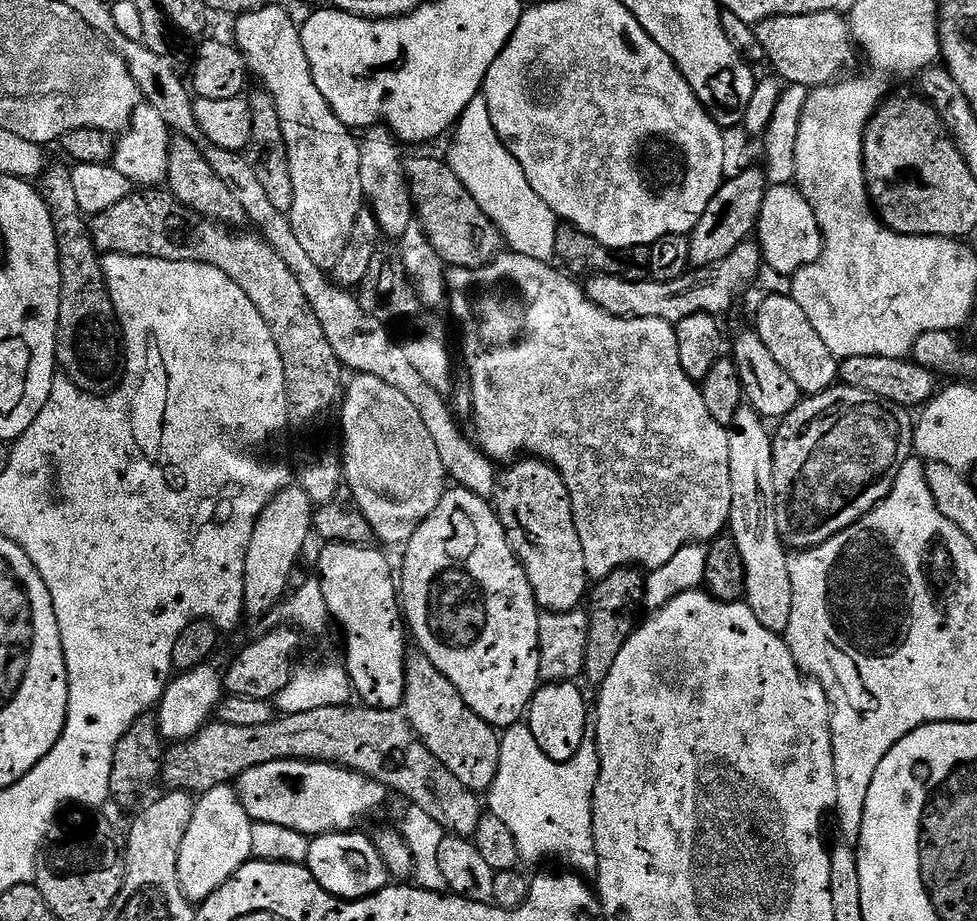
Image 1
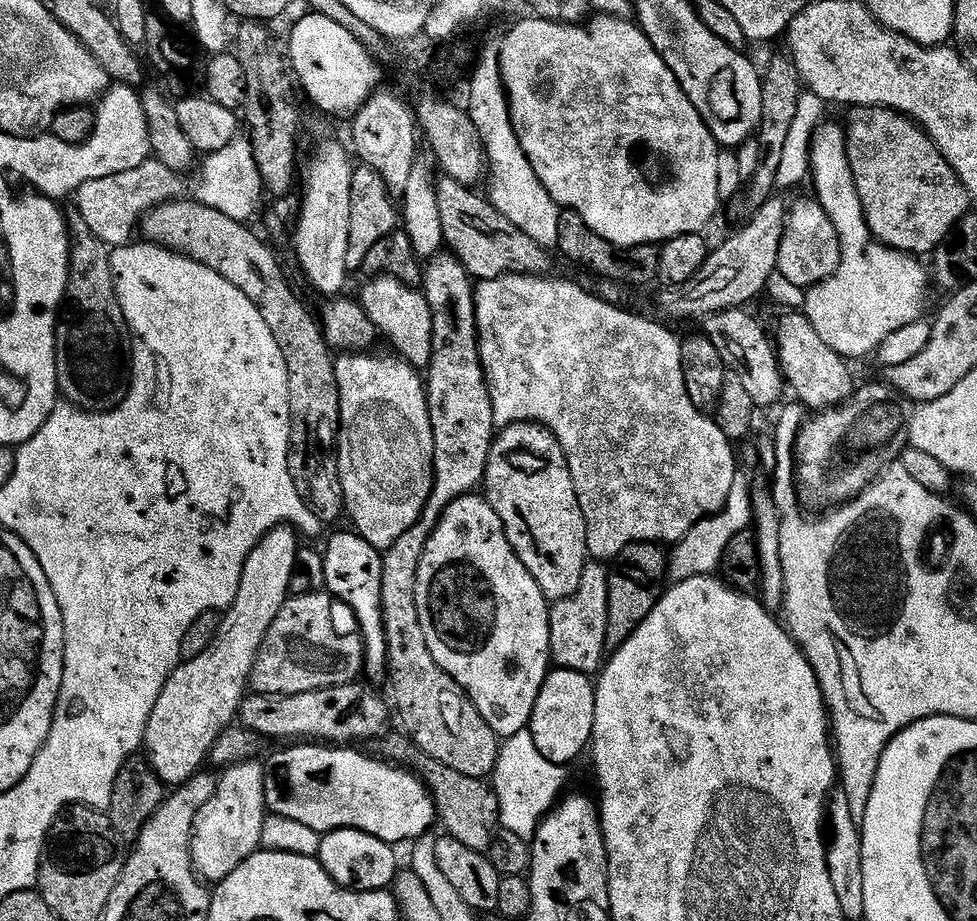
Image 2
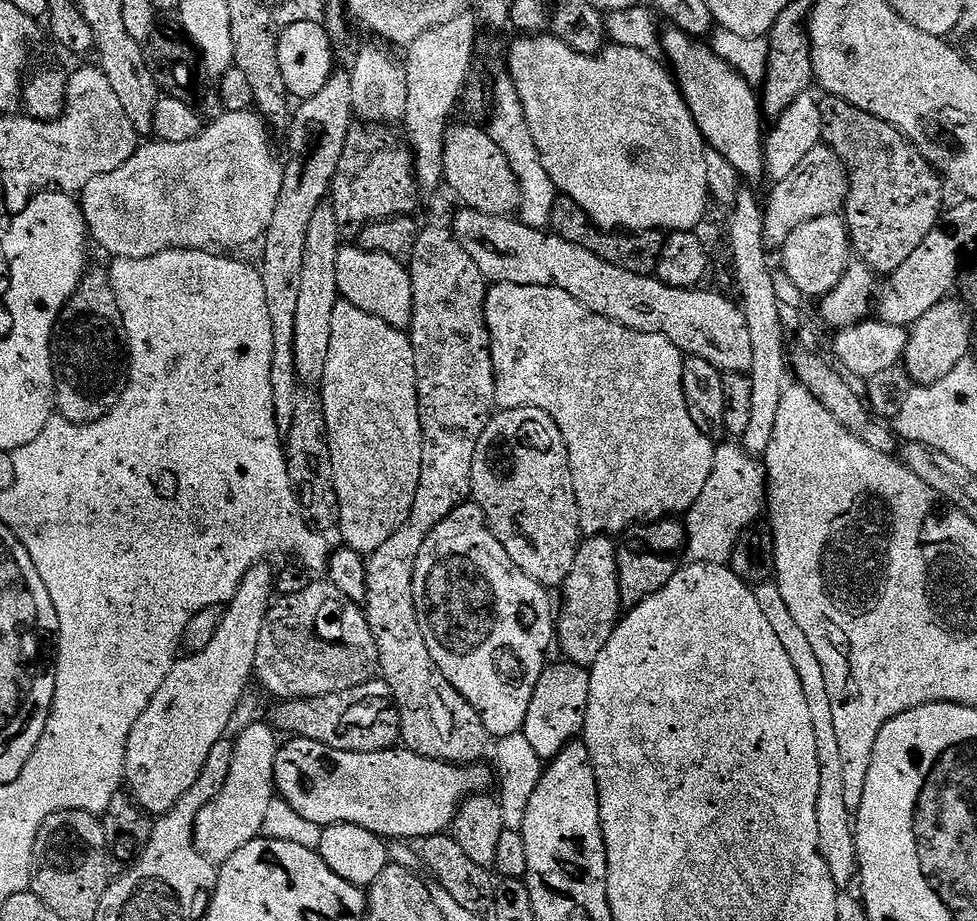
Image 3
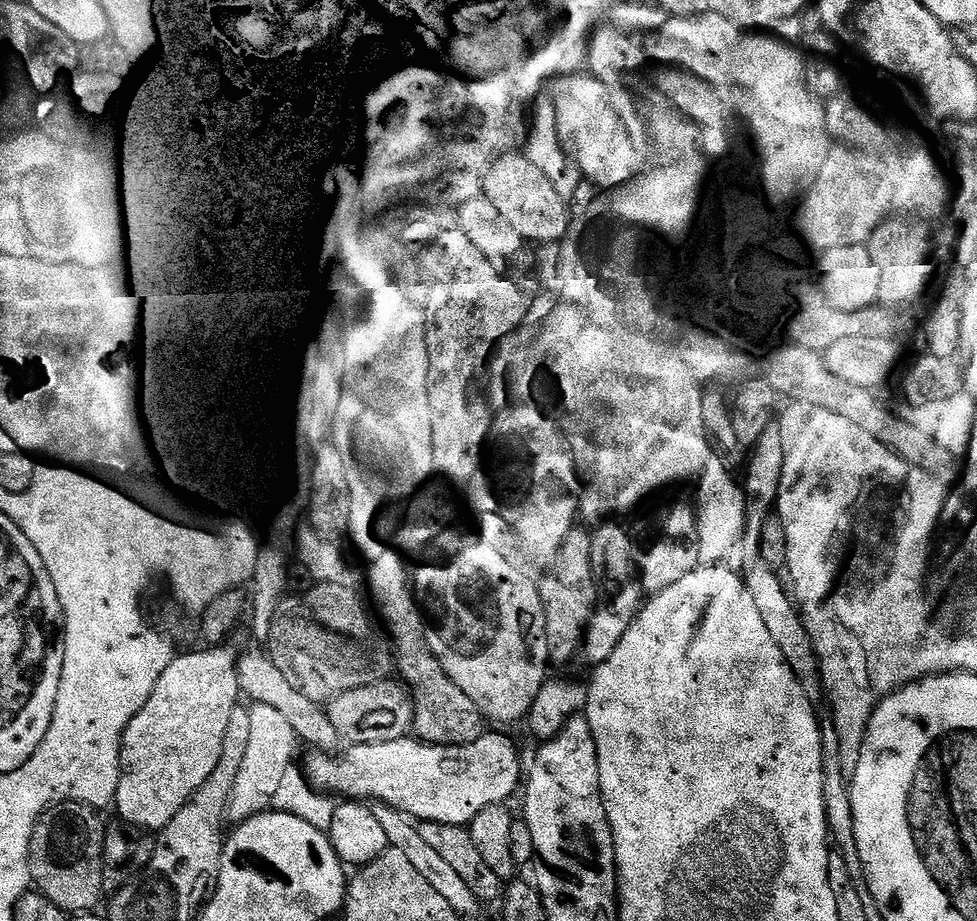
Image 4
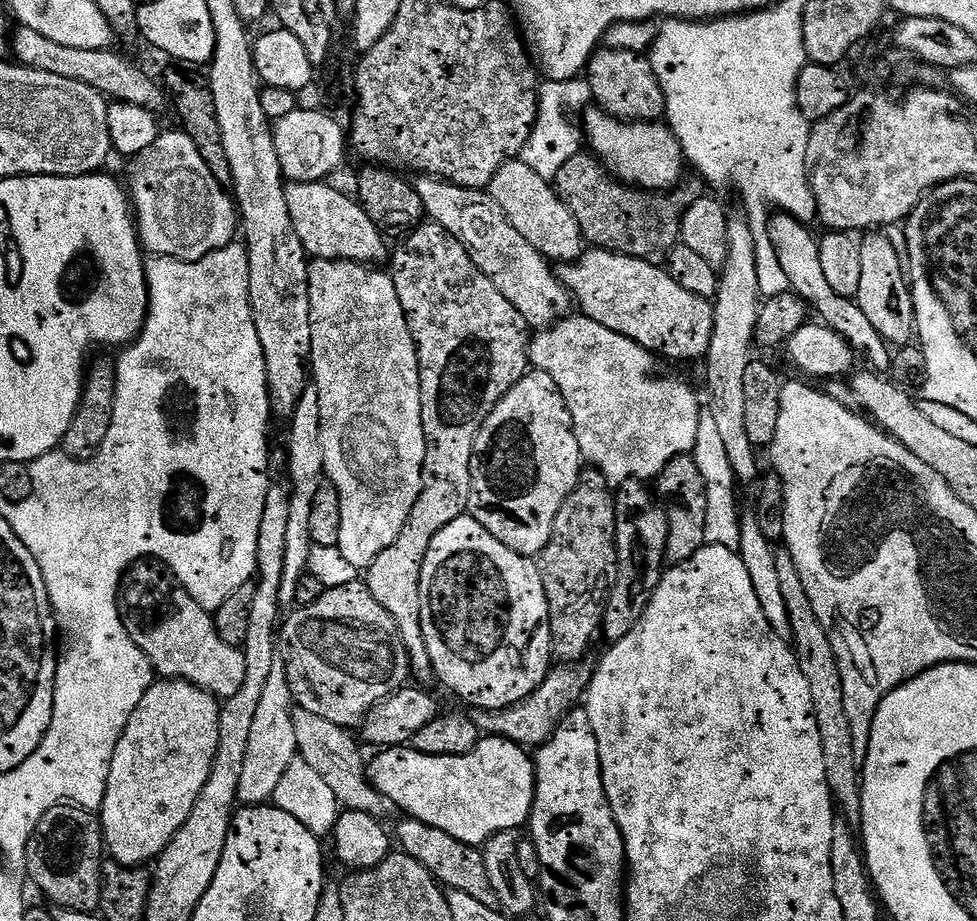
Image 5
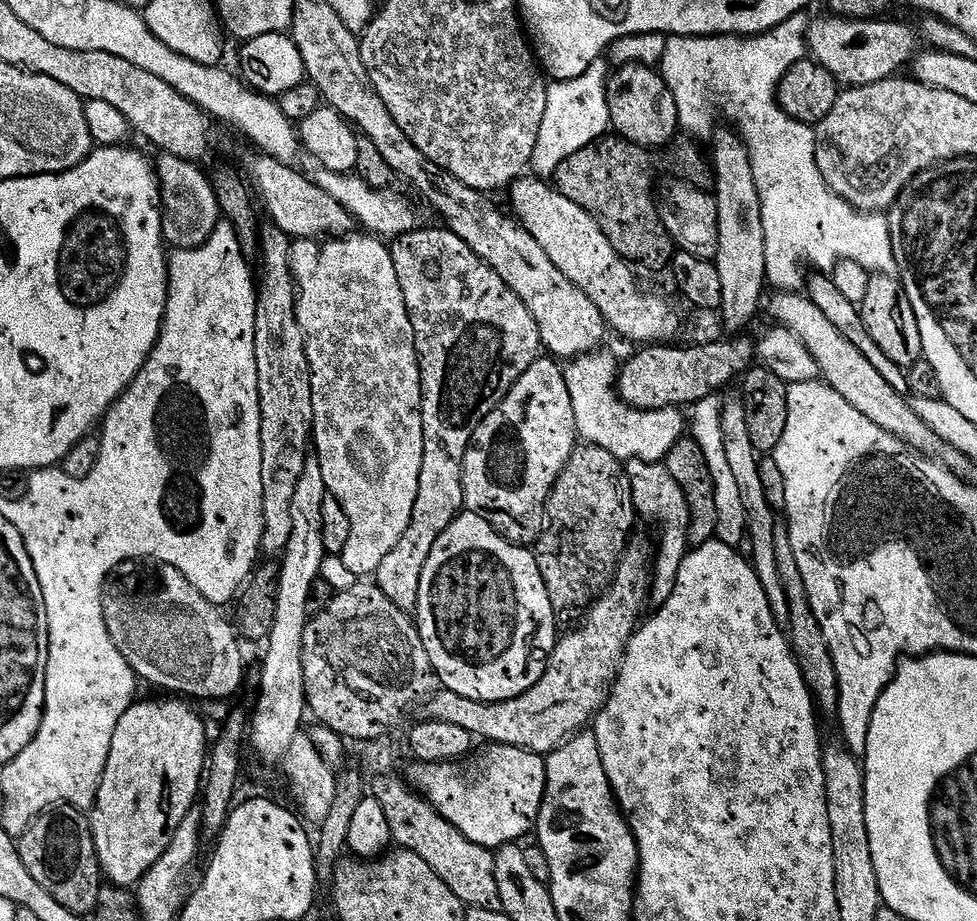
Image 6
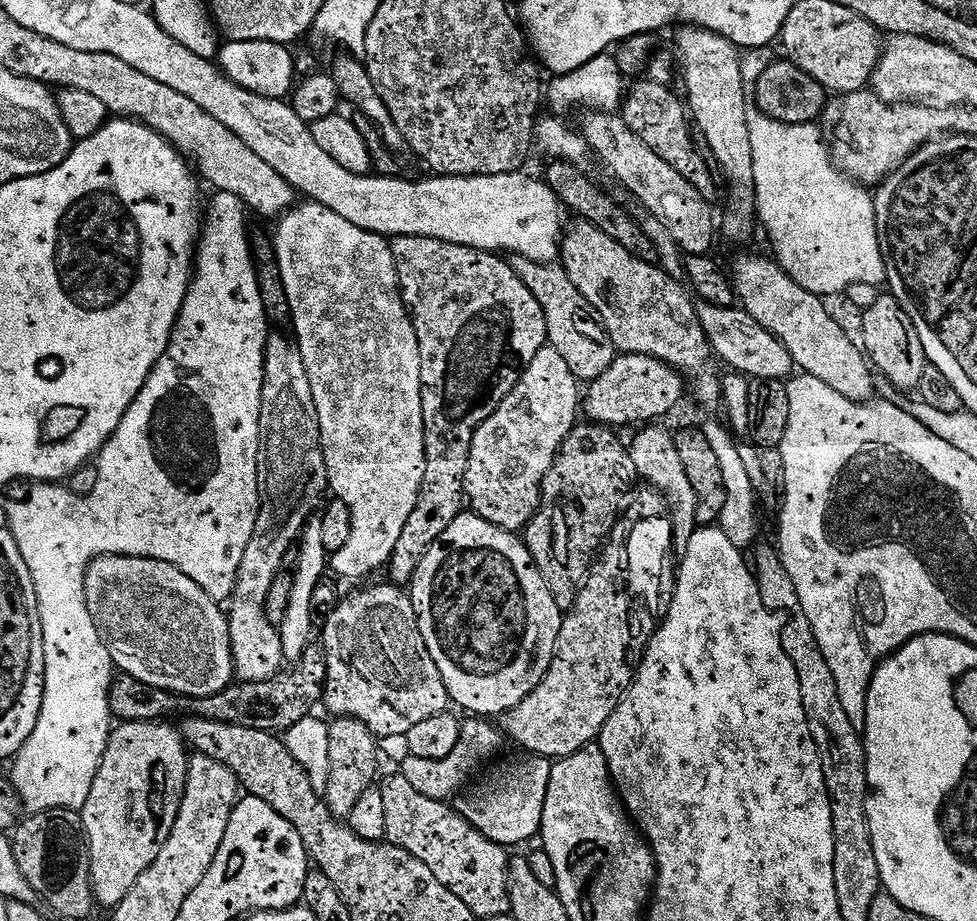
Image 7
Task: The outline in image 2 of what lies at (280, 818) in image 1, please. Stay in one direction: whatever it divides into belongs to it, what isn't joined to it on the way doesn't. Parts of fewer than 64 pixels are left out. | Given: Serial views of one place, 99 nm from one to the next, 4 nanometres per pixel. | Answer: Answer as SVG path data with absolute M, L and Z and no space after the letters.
M300 742L285 748L288 748L285 752L276 752L266 760L264 803L273 816L302 822L302 826L310 826L310 830L321 834L337 832L339 828L353 828L393 846L400 846L403 840L415 842L420 837L429 835L428 827L437 823L436 807L423 780L415 772L399 764L375 755L372 757L364 752L355 752L357 749L352 746Z

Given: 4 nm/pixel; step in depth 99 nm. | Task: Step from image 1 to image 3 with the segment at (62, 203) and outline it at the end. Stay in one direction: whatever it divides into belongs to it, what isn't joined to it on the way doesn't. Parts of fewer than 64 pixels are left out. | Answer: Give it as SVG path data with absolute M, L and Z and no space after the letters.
M89 267L80 280L76 292L68 299L68 305L60 311L54 333L54 367L56 369L56 403L59 415L75 424L93 424L107 416L120 402L120 396L128 385L128 335L118 310L118 298L114 294L109 269Z

